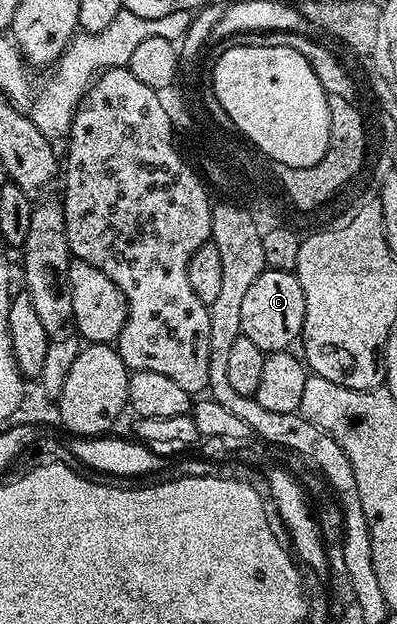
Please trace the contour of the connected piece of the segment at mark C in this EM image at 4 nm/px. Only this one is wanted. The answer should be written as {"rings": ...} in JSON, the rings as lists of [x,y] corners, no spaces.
{"rings":[[[265,269],[254,284],[250,284],[246,297],[242,300],[243,337],[254,340],[258,348],[265,352],[288,350],[291,342],[304,333],[304,317],[306,316],[306,300],[302,296],[302,288],[298,284],[295,273],[287,270]]]}

